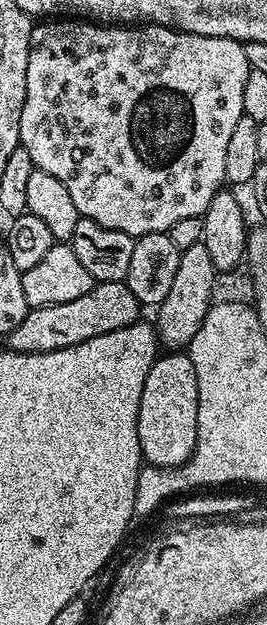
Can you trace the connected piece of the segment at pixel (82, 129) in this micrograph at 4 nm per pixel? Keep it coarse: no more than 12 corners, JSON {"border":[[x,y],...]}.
{"border":[[163,24],[31,29],[19,143],[80,217],[202,216],[251,72]]}

